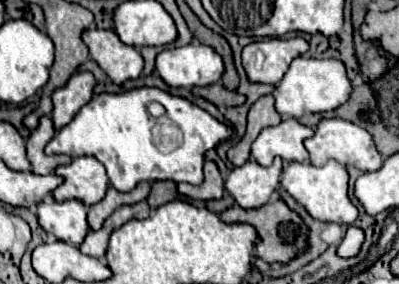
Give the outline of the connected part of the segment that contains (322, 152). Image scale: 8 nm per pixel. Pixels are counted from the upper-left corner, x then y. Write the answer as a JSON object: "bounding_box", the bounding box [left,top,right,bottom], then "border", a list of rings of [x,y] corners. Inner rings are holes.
{"bounding_box":[304,117,382,171],"border":[[[338,117],[322,119],[318,123],[314,137],[304,141],[304,147],[310,153],[312,165],[324,165],[328,159],[334,159],[342,165],[352,165],[352,167],[358,167],[362,171],[378,171],[382,167],[382,155],[376,151],[372,135],[364,127],[354,125],[350,121],[344,121],[344,119],[338,119]]]}

